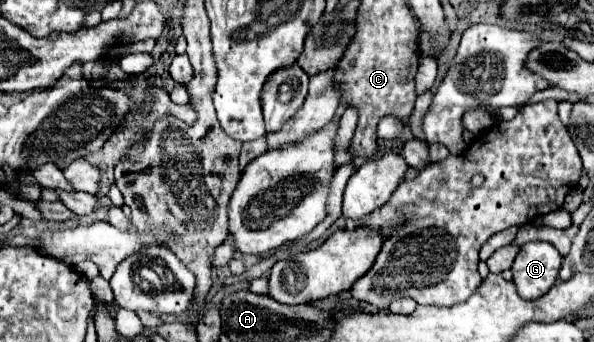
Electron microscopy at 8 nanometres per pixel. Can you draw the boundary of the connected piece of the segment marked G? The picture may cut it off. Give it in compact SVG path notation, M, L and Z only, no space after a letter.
M527 242L513 262L513 284L523 300L535 300L557 282L563 256L549 242Z

